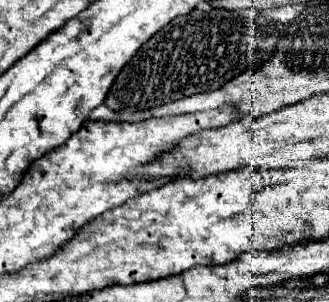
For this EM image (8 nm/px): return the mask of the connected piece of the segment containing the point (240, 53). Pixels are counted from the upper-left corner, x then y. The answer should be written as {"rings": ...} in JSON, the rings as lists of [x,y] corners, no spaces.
{"rings":[[[193,8],[189,14],[173,18],[171,24],[141,46],[119,72],[105,98],[105,106],[113,112],[133,114],[171,104],[173,100],[183,100],[185,96],[213,92],[241,72],[271,60],[281,32],[285,32],[283,24],[267,24],[267,18],[263,16],[257,20],[257,16],[245,18],[229,10]]]}

